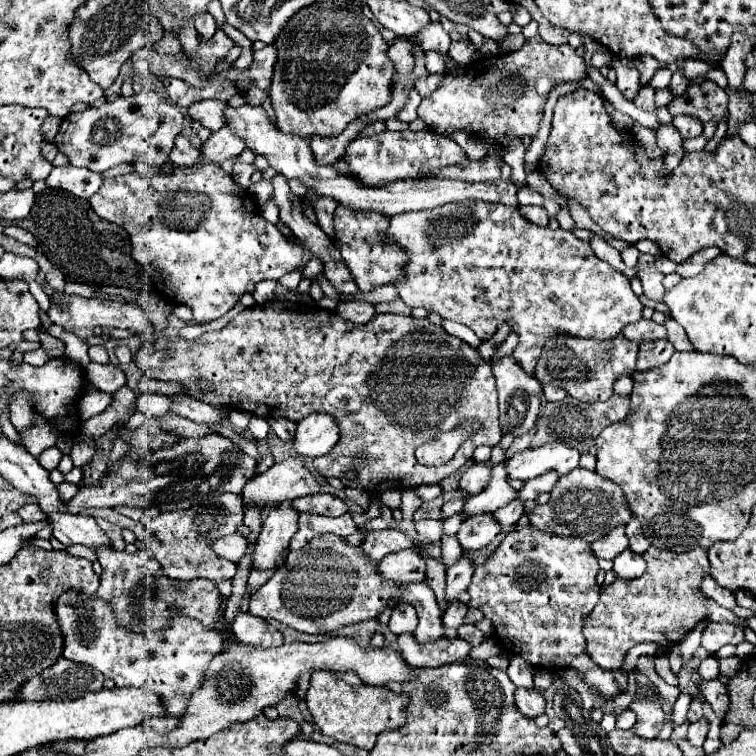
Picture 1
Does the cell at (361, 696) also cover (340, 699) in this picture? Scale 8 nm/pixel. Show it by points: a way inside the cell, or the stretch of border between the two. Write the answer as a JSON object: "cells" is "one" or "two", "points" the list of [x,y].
{"cells":"one","points":[[358,704]]}

